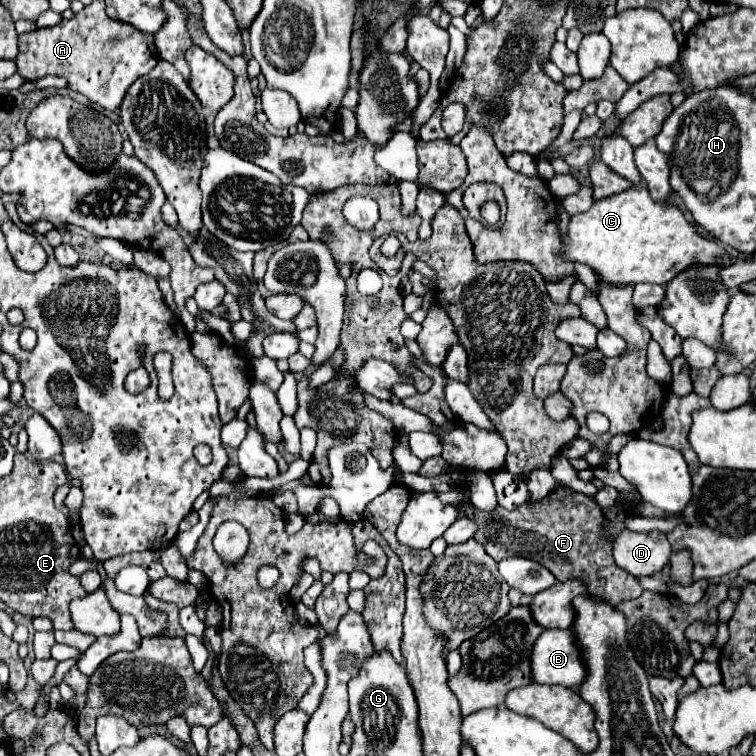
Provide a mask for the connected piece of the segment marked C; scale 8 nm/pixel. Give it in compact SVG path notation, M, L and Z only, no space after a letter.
M630 187L618 195L594 201L594 205L586 213L578 213L570 217L568 223L568 241L562 243L560 257L570 263L584 263L588 265L596 275L600 283L606 285L638 285L638 283L658 283L666 285L678 271L684 271L690 267L690 263L702 261L702 263L720 263L724 255L724 249L718 241L702 239L694 227L684 219L682 211L678 207L672 207L668 203L656 203L650 199L650 193L646 187L636 189Z

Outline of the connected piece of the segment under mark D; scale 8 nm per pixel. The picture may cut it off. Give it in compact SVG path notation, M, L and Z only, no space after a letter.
M624 529L614 541L616 565L634 577L658 573L664 565L668 565L670 555L672 549L662 531L632 533Z

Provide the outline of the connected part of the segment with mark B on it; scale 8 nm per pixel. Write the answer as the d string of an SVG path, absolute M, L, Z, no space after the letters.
M546 629L532 649L532 679L540 685L580 687L586 667L574 643L572 629Z

